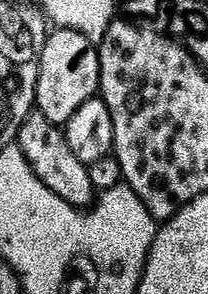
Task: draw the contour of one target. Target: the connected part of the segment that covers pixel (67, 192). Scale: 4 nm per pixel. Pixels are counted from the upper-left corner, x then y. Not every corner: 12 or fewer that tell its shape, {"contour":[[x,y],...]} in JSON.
{"contour":[[33,110],[18,146],[36,177],[84,210],[97,199],[65,129]]}

